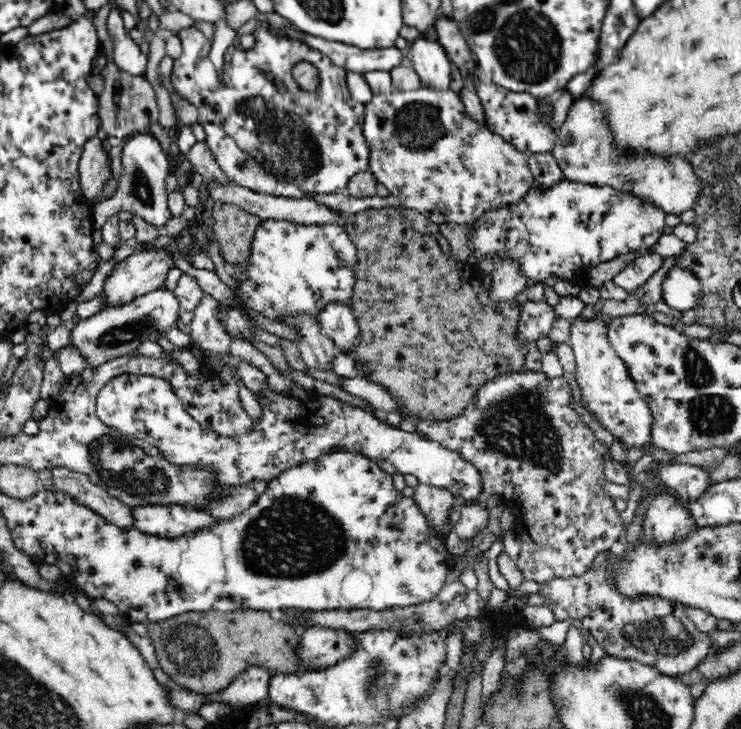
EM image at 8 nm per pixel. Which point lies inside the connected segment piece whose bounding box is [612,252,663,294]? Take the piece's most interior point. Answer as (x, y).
(636, 272)

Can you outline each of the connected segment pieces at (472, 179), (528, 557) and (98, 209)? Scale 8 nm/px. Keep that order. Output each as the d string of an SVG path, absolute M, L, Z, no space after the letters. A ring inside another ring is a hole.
M368 70L362 76L374 95L365 104L362 124L362 136L369 150L368 170L408 211L416 210L440 227L477 222L484 213L520 205L533 192L534 175L525 154L513 143L506 142L501 134L494 134L490 128L475 123L466 112L464 103L451 90L435 93L421 87L414 92L389 94L392 87L389 72Z
M522 370L519 373L508 373L488 381L477 392L473 402L466 407L464 414L449 419L447 422L440 420L417 420L413 418L417 427L417 433L426 438L441 443L445 448L458 452L466 461L470 462L478 470L478 481L480 481L481 490L475 499L475 504L488 512L488 500L493 493L501 495L502 501L508 510L515 516L514 531L520 538L520 552L515 560L515 569L519 571L524 580L532 580L536 584L546 582L552 578L570 578L581 576L587 570L592 558L600 550L607 550L614 542L618 540L622 532L622 518L616 511L612 499L606 492L601 490L598 485L598 478L602 478L603 455L610 452L605 446L601 445L589 427L580 421L578 413L569 407L569 401L572 397L572 387L565 376L550 378L544 371Z
M136 131L134 136L132 133L126 134L122 152L114 163L119 167L118 186L114 195L93 206L92 221L96 230L100 230L109 217L120 214L120 212L138 216L144 222L154 224L156 227L162 227L170 220L170 211L167 207L169 194L166 193L166 178L168 178L170 169L166 154L152 133L144 134L144 132ZM130 135L132 136L128 137Z

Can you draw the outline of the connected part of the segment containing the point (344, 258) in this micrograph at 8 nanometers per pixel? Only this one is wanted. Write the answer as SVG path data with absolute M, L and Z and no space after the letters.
M278 220L263 222L256 230L252 266L245 277L235 270L233 276L241 280L241 287L233 291L246 306L276 320L296 310L317 314L318 308L331 299L350 304L350 266L355 254L348 237L342 223L314 226Z

